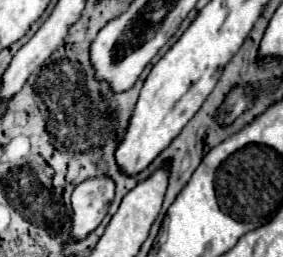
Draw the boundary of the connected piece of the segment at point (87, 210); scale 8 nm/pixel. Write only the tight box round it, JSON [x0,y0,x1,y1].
[73,176,115,238]

